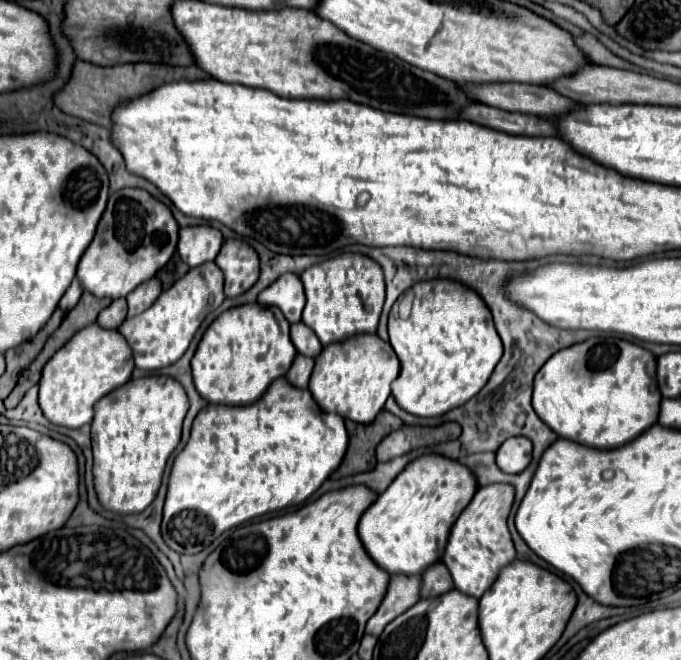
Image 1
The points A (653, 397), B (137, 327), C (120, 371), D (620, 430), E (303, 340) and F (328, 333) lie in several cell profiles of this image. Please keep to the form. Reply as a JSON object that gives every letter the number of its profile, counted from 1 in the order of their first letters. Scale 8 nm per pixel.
{"A":1,"B":2,"C":3,"D":1,"E":4,"F":5}

